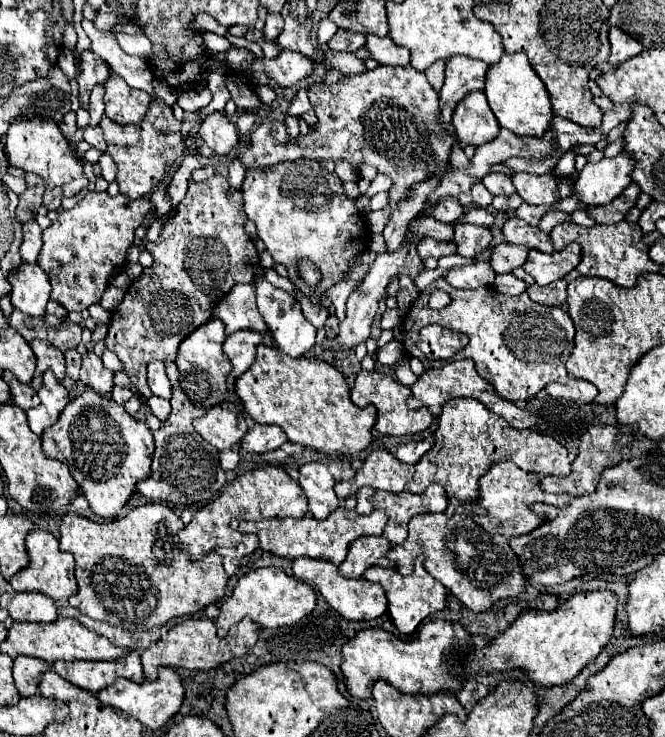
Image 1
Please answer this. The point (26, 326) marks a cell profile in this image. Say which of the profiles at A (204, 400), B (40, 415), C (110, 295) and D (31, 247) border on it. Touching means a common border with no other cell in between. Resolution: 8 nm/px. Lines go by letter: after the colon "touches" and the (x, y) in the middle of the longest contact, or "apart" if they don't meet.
A: apart
B: apart
C: apart
D: apart

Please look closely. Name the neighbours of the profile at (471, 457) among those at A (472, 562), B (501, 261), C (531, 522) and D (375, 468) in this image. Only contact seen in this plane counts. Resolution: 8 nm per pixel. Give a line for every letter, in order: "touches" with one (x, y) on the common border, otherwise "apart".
A: touches (454, 511)
B: apart
C: touches (502, 461)
D: touches (412, 476)

